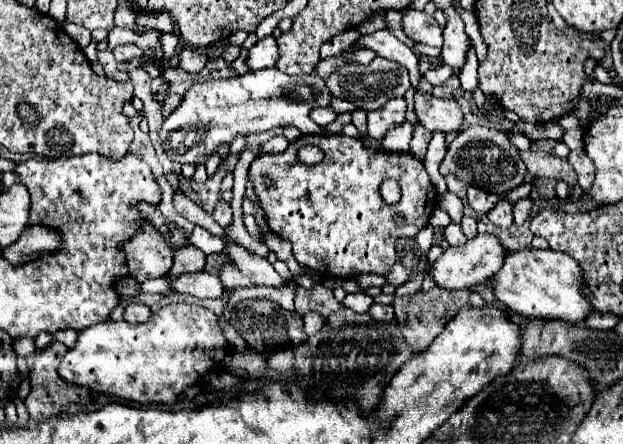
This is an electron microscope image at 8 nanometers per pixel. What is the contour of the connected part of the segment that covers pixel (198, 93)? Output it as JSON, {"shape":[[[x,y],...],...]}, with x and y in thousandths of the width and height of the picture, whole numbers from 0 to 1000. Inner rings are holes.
{"shape":[[[446,153],[411,158],[366,180],[318,185],[295,212],[292,234],[263,266],[254,293],[263,342],[286,369],[324,369],[356,324],[379,302],[408,302],[443,284],[475,284],[485,302],[510,302],[510,284],[494,266],[507,239],[530,239],[530,203],[507,171],[459,171]]]}

